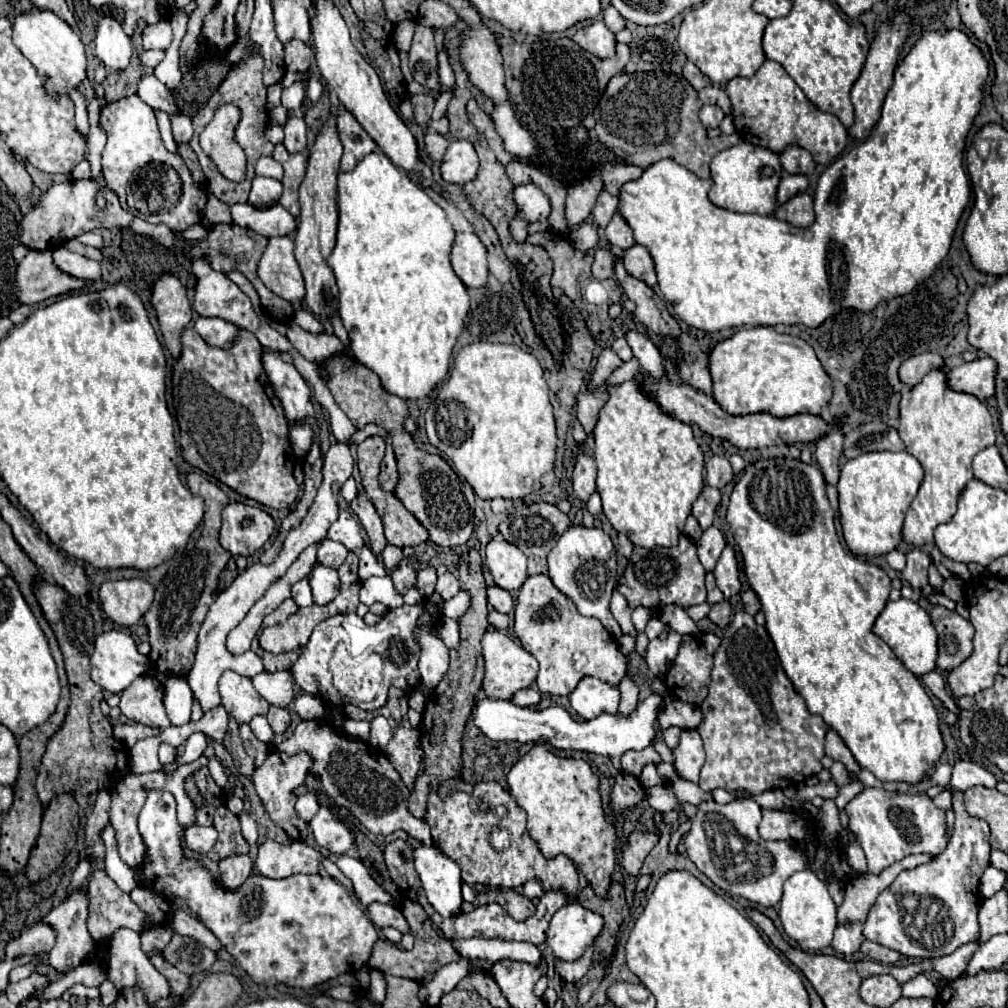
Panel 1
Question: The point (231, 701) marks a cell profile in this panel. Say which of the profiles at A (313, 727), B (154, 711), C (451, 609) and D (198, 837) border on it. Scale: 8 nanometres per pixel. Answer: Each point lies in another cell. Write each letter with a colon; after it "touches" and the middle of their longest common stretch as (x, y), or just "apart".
A: apart
B: apart
C: apart
D: apart

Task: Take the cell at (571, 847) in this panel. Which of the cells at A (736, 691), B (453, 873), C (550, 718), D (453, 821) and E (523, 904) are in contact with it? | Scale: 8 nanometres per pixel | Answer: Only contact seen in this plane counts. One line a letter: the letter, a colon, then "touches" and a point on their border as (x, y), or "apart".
A: apart
B: apart
C: touches (548, 746)
D: touches (533, 838)
E: apart

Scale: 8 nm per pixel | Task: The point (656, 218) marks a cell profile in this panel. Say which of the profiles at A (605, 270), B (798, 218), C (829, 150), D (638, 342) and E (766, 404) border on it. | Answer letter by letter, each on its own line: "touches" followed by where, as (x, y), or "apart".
A: apart
B: touches (798, 226)
C: touches (832, 161)
D: apart
E: touches (757, 325)

